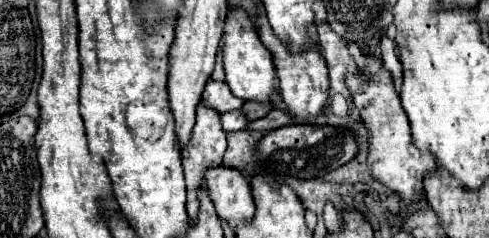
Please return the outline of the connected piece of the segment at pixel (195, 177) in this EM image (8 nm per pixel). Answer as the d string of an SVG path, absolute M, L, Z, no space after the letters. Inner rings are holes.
M198 105L196 109L196 125L192 129L190 141L186 149L182 149L182 165L188 187L188 217L196 219L198 213L198 189L204 181L204 171L210 165L218 165L226 151L226 133L220 125L220 113L214 109L206 109L206 105Z

